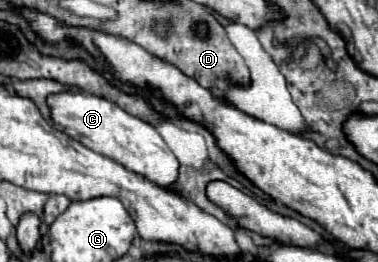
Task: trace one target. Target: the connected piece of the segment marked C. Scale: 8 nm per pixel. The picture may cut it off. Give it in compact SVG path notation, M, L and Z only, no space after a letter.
M80 90L58 92L58 96L50 96L50 100L46 100L46 104L50 106L52 126L58 128L60 132L66 132L70 138L78 140L86 148L120 162L128 170L146 176L148 180L156 182L158 186L170 188L174 184L180 164L152 124L128 114L118 104L114 104L102 96L86 94Z

